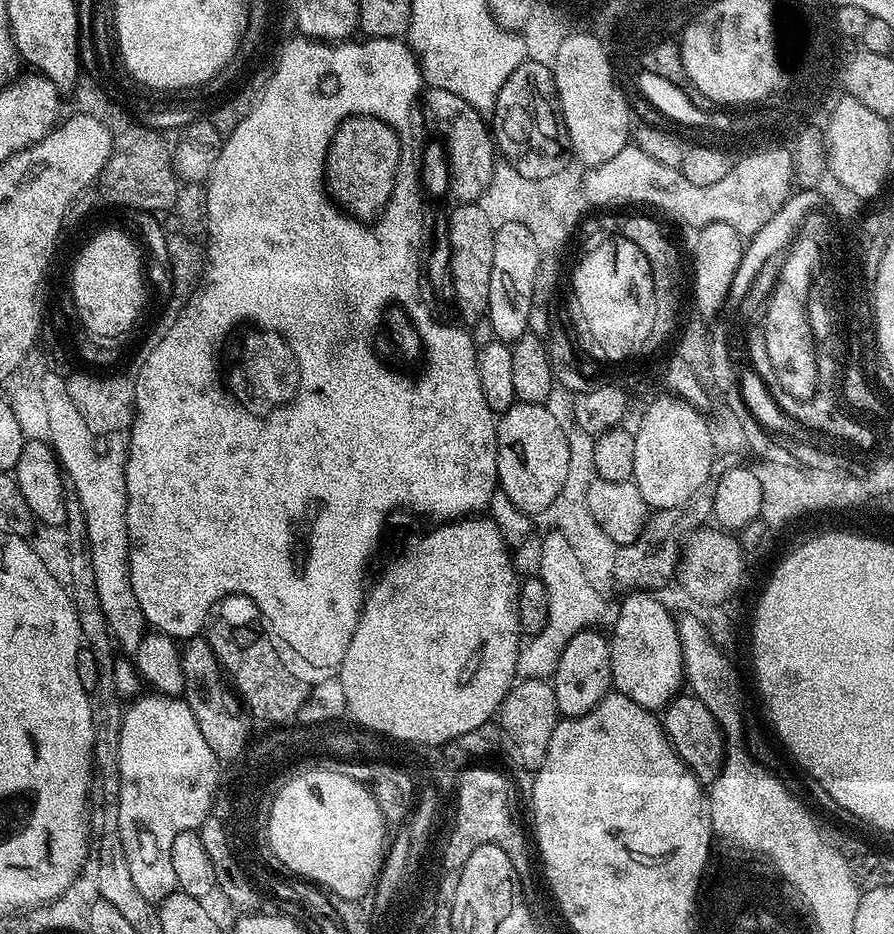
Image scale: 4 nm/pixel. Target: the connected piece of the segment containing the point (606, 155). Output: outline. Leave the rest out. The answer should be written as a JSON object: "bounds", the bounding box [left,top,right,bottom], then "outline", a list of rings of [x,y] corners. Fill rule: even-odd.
{"bounds":[551,30,630,166],"outline":[[[576,30],[567,36],[559,47],[557,60],[551,69],[556,83],[556,96],[560,100],[560,113],[568,131],[568,147],[571,155],[576,156],[584,166],[595,166],[602,162],[610,162],[618,150],[629,147],[630,128],[628,132],[628,104],[612,77],[612,64],[608,61],[609,49],[602,43],[601,37],[584,30]]]}

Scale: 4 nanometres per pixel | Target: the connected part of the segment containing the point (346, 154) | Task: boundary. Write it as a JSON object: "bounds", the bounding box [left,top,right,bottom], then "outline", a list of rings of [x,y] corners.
{"bounds":[325,110,402,222],"outline":[[[382,110],[373,113],[354,114],[344,119],[336,128],[335,134],[328,143],[327,162],[325,164],[325,183],[329,195],[349,215],[368,222],[382,213],[395,188],[396,177],[399,173],[400,143],[402,138],[397,131],[382,119]]]}

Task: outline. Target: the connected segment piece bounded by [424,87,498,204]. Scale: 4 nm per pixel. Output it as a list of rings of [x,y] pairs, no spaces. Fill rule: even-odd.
[[[429,87],[428,101],[424,108],[430,119],[436,123],[440,131],[439,139],[447,149],[449,174],[451,176],[451,195],[465,204],[477,203],[491,186],[492,176],[498,169],[498,148],[494,143],[485,117],[474,106],[466,102],[466,98],[458,98],[458,94],[450,94],[450,90]]]

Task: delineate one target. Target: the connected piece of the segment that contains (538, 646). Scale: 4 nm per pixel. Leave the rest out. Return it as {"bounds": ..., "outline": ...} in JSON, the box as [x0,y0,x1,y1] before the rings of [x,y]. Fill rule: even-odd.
{"bounds":[516,530,608,680],"outline":[[[549,530],[540,544],[540,581],[546,586],[546,599],[550,601],[550,618],[537,636],[521,647],[516,663],[516,675],[522,680],[548,680],[558,670],[558,658],[566,650],[566,642],[574,634],[600,626],[608,616],[608,600],[586,582],[578,555],[574,554],[563,534]]]}

